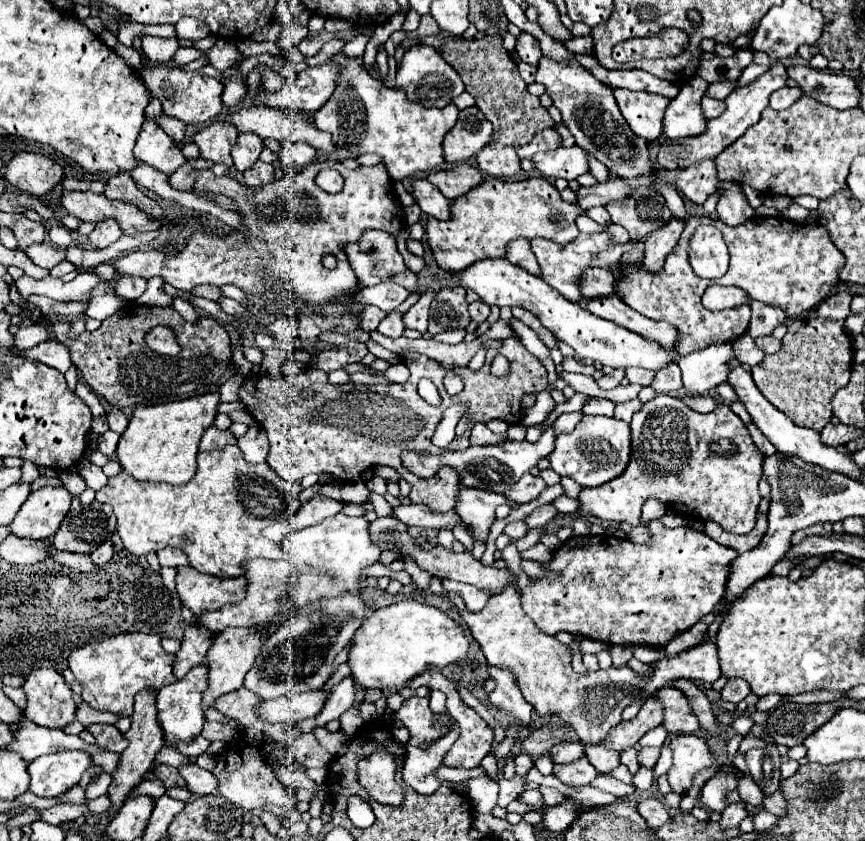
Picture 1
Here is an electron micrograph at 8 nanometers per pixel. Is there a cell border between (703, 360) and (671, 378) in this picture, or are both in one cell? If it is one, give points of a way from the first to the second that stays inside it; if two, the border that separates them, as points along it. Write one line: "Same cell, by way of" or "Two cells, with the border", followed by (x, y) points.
Two cells, with the border (677, 364), (679, 365), (679, 368), (682, 372), (683, 392)

